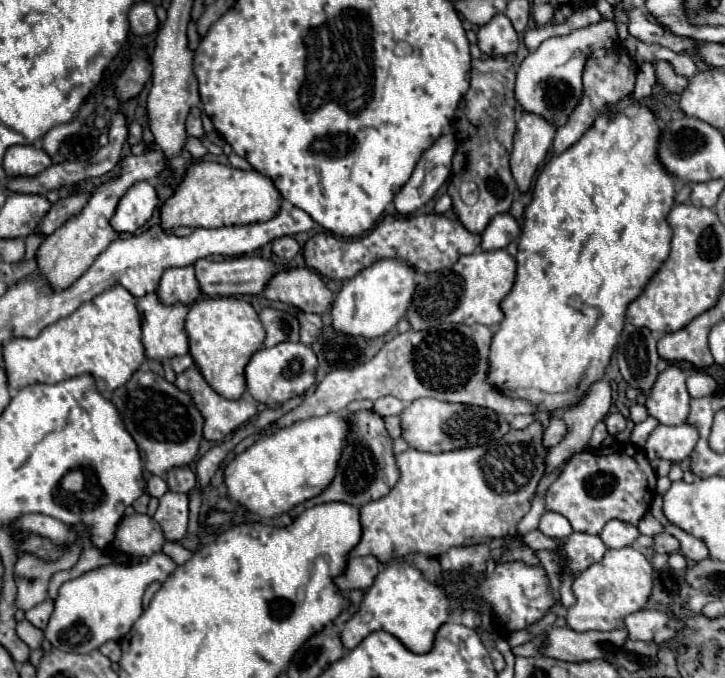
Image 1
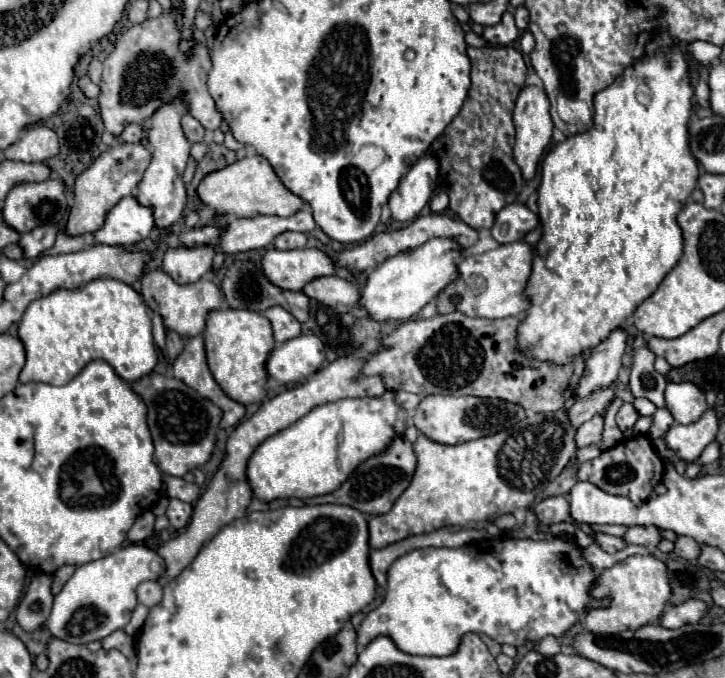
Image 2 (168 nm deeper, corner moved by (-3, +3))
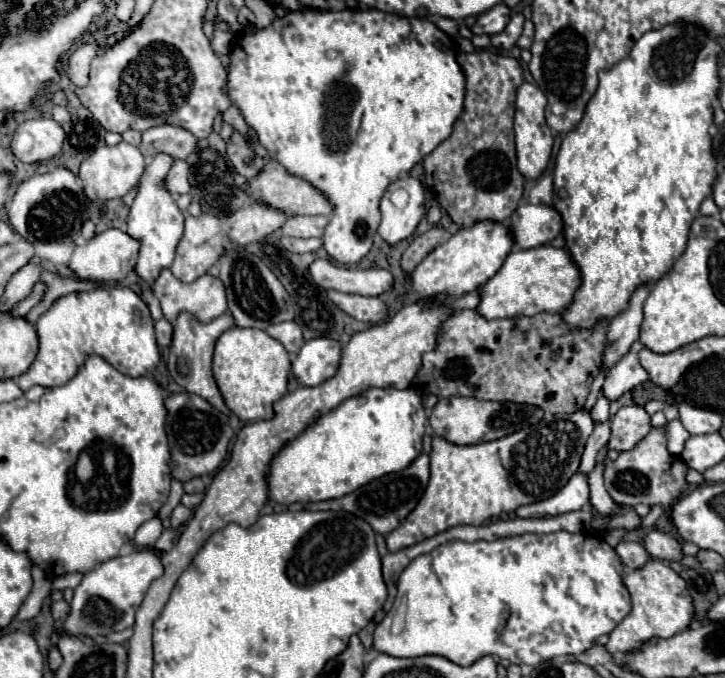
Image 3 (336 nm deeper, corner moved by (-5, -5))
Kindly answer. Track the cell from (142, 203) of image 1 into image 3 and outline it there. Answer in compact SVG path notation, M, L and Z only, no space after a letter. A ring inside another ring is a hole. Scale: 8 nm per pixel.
M108 229L100 235L96 235L94 239L90 239L88 243L76 245L68 267L74 273L74 277L78 277L80 281L92 281L92 283L120 281L134 269L136 259L138 259L138 247L140 247L140 243L136 239L132 239L128 233L124 233L120 229Z

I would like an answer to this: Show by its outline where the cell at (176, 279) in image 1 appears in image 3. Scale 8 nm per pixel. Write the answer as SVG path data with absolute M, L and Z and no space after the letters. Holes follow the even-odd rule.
M252 199L246 203L246 207L242 207L240 211L234 211L232 215L224 217L224 219L218 219L214 215L206 215L202 213L200 217L192 217L192 215L186 215L184 219L184 235L178 243L178 249L176 249L176 259L172 263L172 273L180 279L180 281L194 281L198 279L200 275L204 275L224 253L224 239L230 239L232 243L236 245L248 245L252 241L262 241L264 237L272 235L274 231L278 231L286 219L290 219L288 213L284 211L278 211L276 207L270 207L258 199Z

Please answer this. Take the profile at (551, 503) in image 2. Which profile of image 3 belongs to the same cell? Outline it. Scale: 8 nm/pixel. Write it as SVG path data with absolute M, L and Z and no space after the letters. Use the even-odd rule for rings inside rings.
M576 471L562 491L558 491L550 499L518 507L516 515L518 517L552 517L552 515L560 515L560 513L578 511L588 501L590 501L588 475L582 471Z

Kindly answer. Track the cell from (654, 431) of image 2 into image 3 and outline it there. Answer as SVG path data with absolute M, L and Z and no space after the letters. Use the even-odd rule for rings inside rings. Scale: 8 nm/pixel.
M678 419L674 421L668 421L668 451L672 455L680 455L682 449L684 449L684 443L688 441L690 433L682 427L682 423Z

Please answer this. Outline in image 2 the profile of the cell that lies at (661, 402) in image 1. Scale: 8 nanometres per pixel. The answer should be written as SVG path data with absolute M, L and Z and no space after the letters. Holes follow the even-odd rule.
M668 383L666 385L666 409L672 413L674 421L688 425L700 419L708 409L704 393L694 383Z

